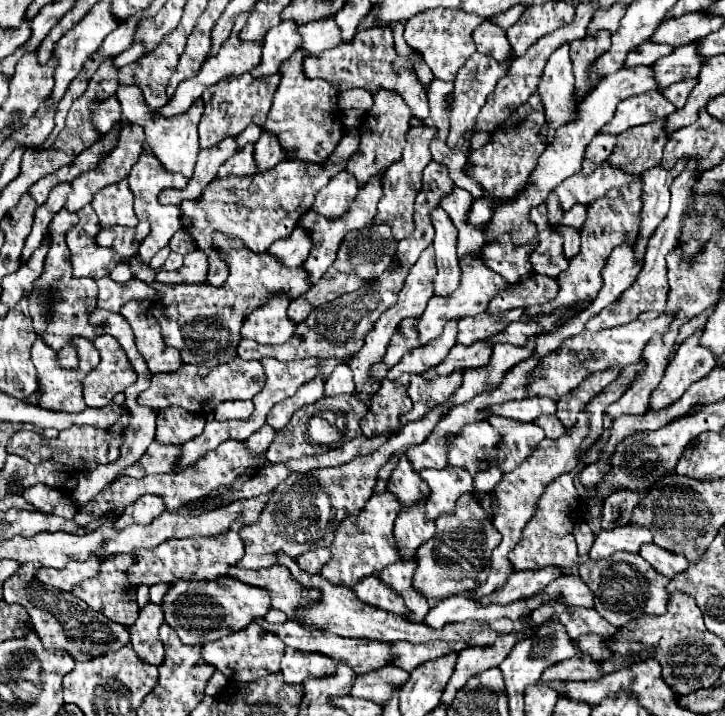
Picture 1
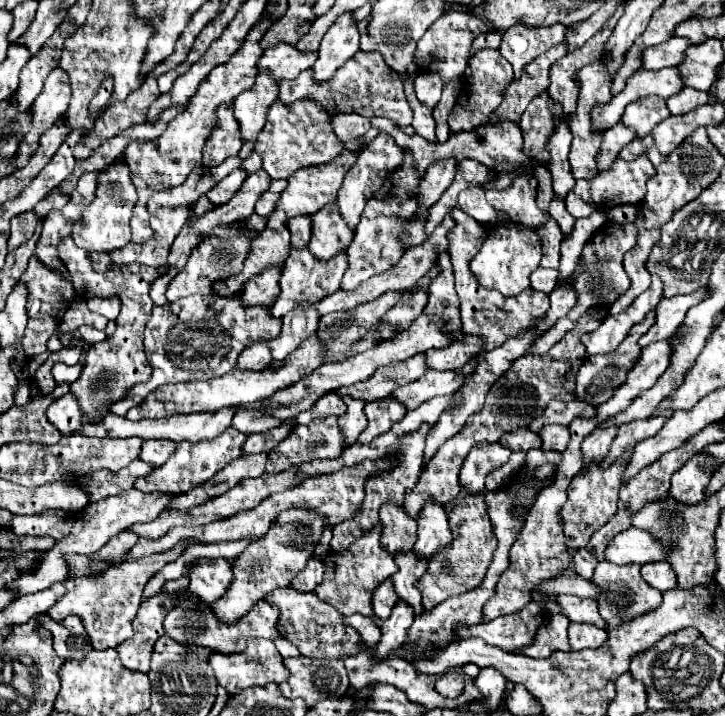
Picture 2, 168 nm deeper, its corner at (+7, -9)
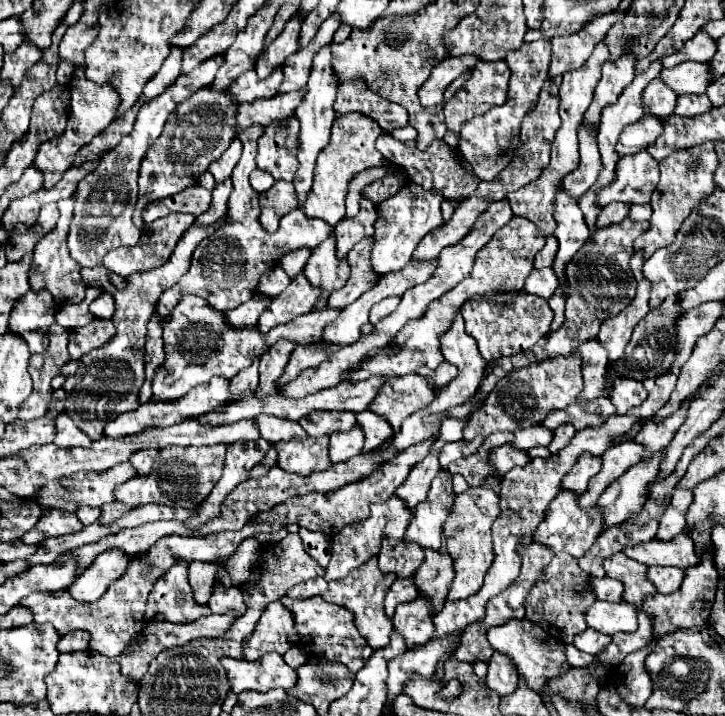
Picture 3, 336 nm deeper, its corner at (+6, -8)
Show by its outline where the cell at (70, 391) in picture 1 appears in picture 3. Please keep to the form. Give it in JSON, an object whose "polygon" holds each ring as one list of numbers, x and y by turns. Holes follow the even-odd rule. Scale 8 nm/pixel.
{"polygon":[[64,411,56,419,56,431,58,433,56,433,54,443,58,447,76,447,76,445,90,447,90,443,92,443,92,439,82,429,78,429,76,423,70,419,70,415]]}

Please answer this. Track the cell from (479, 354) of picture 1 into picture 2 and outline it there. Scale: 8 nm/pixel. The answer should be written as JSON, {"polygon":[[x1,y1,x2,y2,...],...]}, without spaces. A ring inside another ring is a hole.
{"polygon":[[427,370,425,376,421,376,419,380,395,388,391,392,389,398,397,400,399,404,405,406,407,412,415,410,421,402,427,402,435,396,445,396,449,392,457,392,461,388,461,376,457,376,457,372,433,372]]}

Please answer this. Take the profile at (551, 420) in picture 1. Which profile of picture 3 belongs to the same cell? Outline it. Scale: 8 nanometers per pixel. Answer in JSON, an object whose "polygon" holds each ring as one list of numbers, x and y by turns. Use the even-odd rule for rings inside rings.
{"polygon":[[564,423,564,425,560,425,558,429,554,429,554,439,552,439,552,443,548,445,550,453,556,453,556,451,560,451,562,447,566,447,566,445,570,443,570,439,574,437,574,433,576,433,576,429,574,429,570,423]]}

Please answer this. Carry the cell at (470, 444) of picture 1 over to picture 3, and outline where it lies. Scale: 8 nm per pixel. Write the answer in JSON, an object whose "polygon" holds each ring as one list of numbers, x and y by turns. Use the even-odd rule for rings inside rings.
{"polygon":[[502,445,502,447,496,447,496,449,490,449,490,455,488,455,488,463,500,473,504,475,506,471,510,471,512,467,524,467,528,463,528,455,526,451,518,451,514,449,512,445]]}

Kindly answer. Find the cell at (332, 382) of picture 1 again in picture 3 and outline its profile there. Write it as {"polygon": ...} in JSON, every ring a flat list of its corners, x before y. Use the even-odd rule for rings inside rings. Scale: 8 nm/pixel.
{"polygon":[[310,411,310,415,302,417,298,423,308,435,320,437,352,429,356,425,356,415,350,411]]}

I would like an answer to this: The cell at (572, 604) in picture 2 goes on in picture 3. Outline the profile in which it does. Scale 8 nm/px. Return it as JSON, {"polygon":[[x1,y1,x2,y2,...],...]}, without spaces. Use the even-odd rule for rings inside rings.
{"polygon":[[594,601,592,607,586,611,586,625,606,635,614,635,620,631,628,633,638,627,636,609,630,603]]}

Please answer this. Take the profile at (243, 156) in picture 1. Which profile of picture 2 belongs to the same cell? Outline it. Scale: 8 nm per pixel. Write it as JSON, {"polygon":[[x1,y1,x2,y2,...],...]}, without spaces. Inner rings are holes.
{"polygon":[[237,168,233,170,221,184,213,186,209,192,207,192,207,198,213,202,213,206,223,206,225,202,229,202,233,198,233,194,241,188,243,180,247,178,247,172,243,168]]}

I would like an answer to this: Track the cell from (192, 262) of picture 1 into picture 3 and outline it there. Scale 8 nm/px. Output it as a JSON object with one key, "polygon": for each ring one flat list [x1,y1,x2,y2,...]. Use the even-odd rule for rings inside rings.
{"polygon":[[254,125,254,127,246,127,246,131,238,133,238,139,242,141,244,149,242,149,242,157,232,173,234,191,228,201,228,225,220,227,214,235,210,235,210,239,206,239,206,241,202,241,202,245,198,245,198,249,192,255,190,271,174,287,170,287,170,291,162,293,162,297,158,299,158,305,156,305,162,319,166,319,170,315,174,305,186,293,204,297,214,309,218,309,222,313,246,303,256,291,258,277,266,269,278,265,280,257,284,257,290,251,302,249,302,247,316,247,332,231,332,227,326,221,308,217,301,208,296,208,286,214,280,220,279,230,275,233,268,233,262,227,258,193,252,191,252,185,248,181,250,173,256,169,256,143,258,143,258,137,262,135,262,131,264,131,264,127],[214,237,222,239,222,243,214,243]]}

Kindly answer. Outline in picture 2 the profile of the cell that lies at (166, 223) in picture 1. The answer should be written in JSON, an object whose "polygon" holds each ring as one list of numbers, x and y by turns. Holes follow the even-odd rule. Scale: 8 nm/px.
{"polygon":[[255,24,251,32,247,34,243,46,239,52,233,54,233,60,229,64,221,64,221,68,213,68,213,72,201,82,201,88,195,92,195,96,189,100,183,112,179,112,165,128,165,132,157,140,149,142,133,142,129,144,129,150,125,150,127,166,131,168,133,184,139,190,139,202,133,208,131,228,133,228,133,242,145,242,149,236,153,236,153,230,149,228,149,214,147,214,147,200,153,192,167,190,181,186,187,176,201,166,203,158,203,146,211,134,211,130,217,124,217,108,229,106,241,92,249,90,255,82,257,74,257,60,261,58,261,38,267,32,265,24]]}

